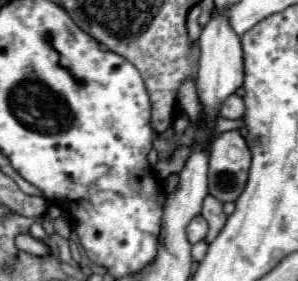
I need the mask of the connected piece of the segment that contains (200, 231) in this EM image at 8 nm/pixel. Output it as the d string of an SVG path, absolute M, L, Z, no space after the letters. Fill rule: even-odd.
M197 215L187 225L187 237L189 237L191 243L197 243L197 241L203 241L205 235L207 235L207 221L201 215Z

